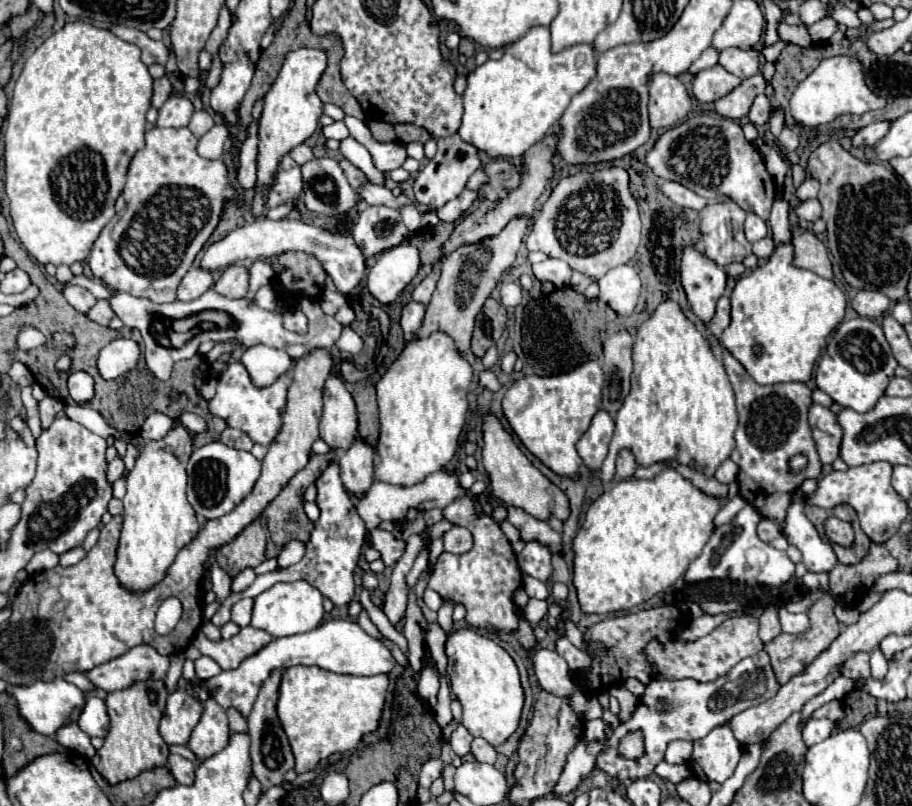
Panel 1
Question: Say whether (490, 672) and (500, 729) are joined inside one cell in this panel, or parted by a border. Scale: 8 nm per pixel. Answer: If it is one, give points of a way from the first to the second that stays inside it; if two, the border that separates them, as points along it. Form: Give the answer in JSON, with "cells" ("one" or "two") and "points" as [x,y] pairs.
{"cells":"one","points":[[494,716]]}

